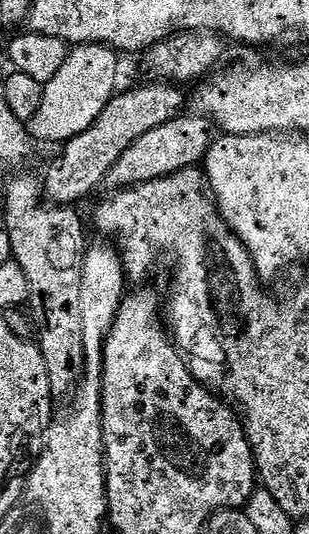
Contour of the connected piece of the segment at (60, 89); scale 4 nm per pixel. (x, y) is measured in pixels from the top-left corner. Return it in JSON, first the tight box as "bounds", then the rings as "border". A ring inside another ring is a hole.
{"bounds":[28,43,119,145],"border":[[[84,43],[75,46],[60,65],[59,72],[44,85],[40,109],[28,120],[31,139],[42,143],[61,145],[84,133],[104,113],[108,101],[114,98],[118,83],[119,52],[104,43]]]}

